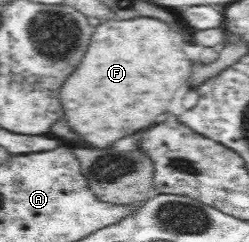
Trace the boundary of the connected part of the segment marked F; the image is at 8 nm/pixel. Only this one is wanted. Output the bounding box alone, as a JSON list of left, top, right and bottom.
[58,18,190,148]

